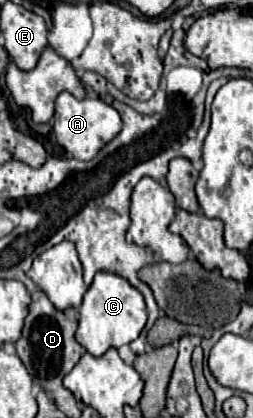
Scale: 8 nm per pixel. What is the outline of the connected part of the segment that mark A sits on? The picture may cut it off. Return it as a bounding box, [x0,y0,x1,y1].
[53,91,121,161]

